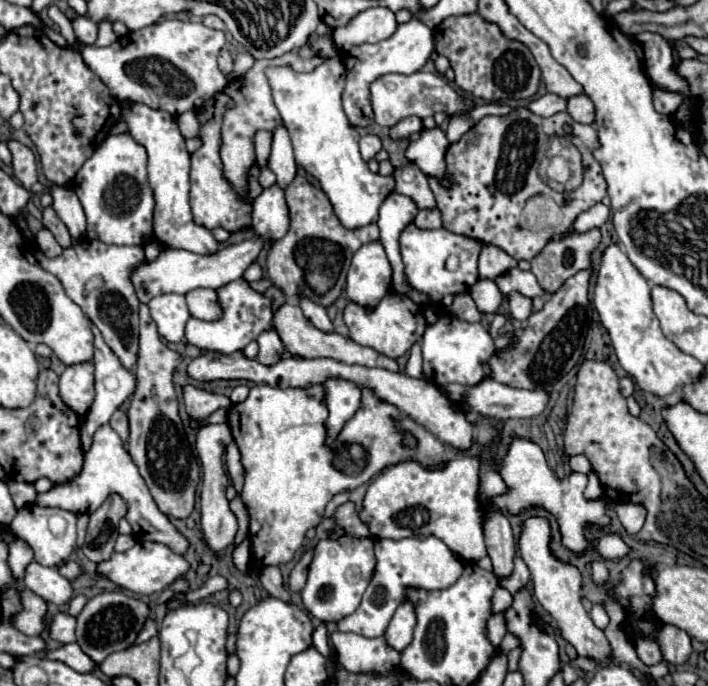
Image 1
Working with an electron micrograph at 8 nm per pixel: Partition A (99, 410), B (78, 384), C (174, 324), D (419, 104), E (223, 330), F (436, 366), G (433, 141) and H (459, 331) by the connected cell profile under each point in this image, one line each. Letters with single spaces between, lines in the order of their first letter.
A
B
C
D
E
F H
G

